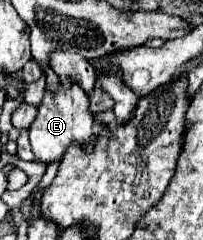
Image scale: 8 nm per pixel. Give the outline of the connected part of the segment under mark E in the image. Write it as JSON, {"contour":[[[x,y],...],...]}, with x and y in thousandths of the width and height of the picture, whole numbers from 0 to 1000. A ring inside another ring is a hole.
{"contour":[[[360,342],[350,367],[296,363],[266,383],[222,367],[222,400],[212,400],[202,433],[182,442],[182,483],[172,483],[172,500],[153,517],[153,550],[143,550],[153,625],[163,625],[172,658],[192,658],[222,683],[251,667],[300,667],[310,633],[330,625],[330,608],[350,592],[429,592],[468,567],[458,525],[379,525],[379,508],[429,508],[429,517],[463,508],[458,475],[438,463],[433,408],[389,350]]]}

